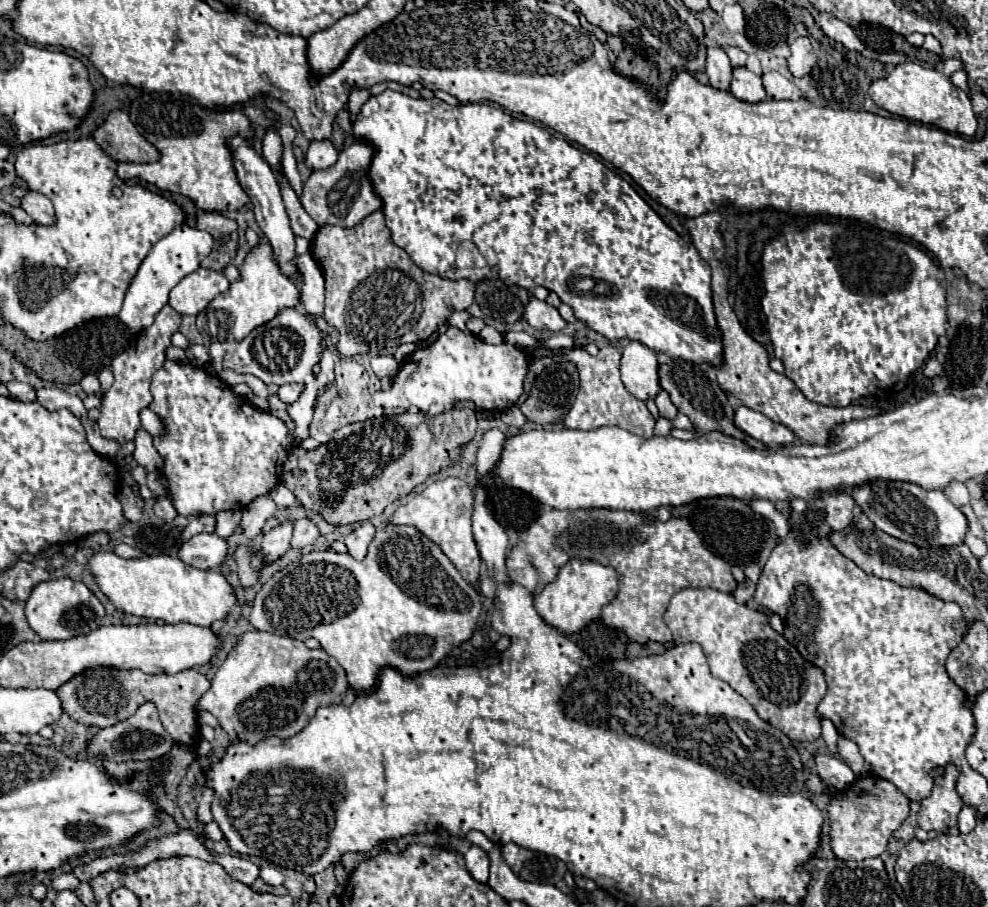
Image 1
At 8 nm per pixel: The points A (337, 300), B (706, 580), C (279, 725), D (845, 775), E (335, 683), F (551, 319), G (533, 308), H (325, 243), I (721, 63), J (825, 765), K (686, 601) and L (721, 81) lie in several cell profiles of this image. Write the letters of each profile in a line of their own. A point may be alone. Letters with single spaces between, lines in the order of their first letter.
A H
B
C E
D J
F G
I L
K

